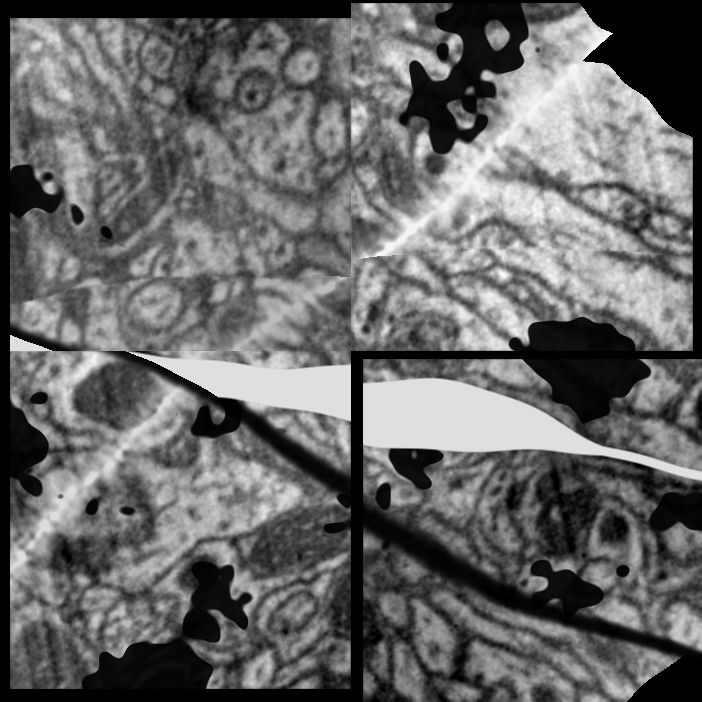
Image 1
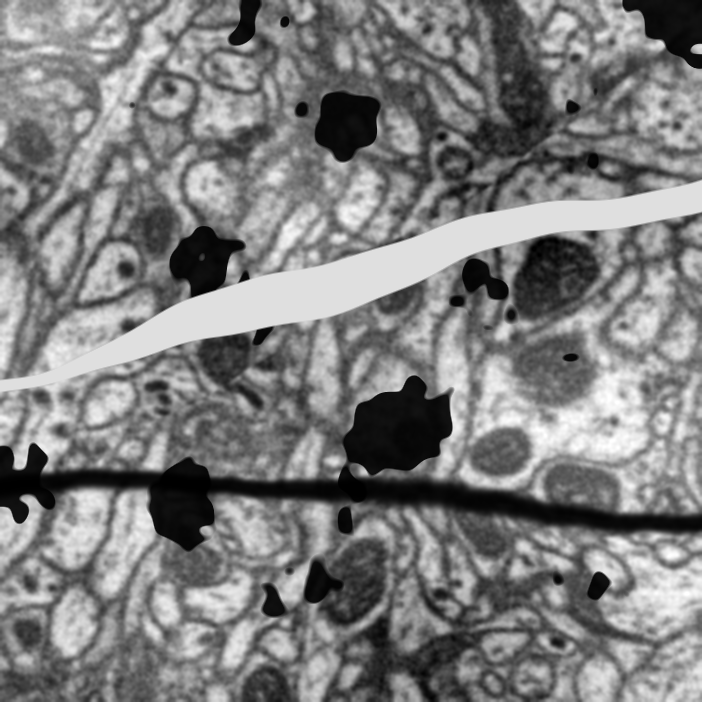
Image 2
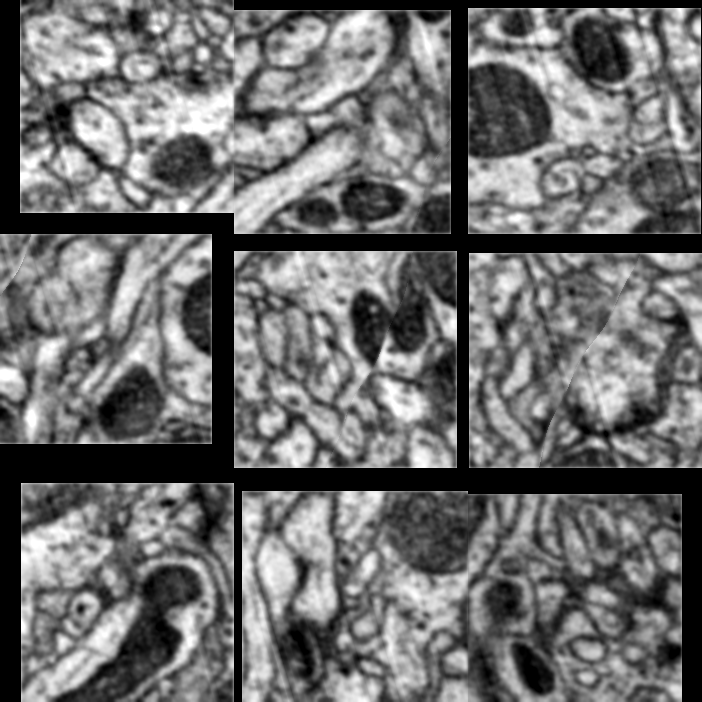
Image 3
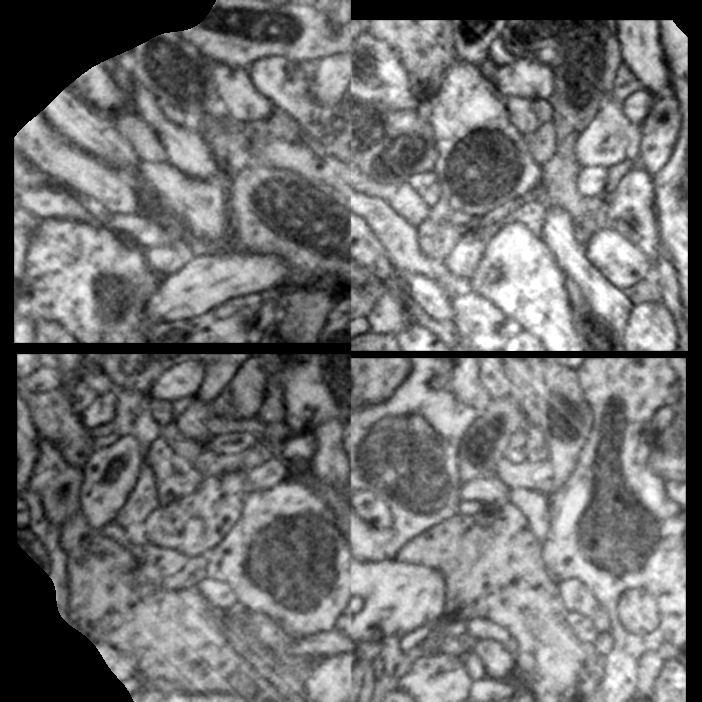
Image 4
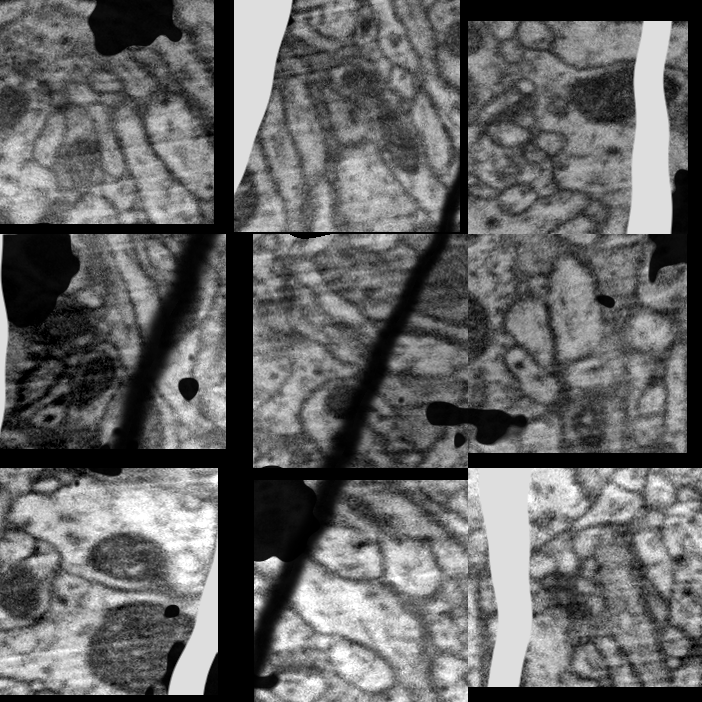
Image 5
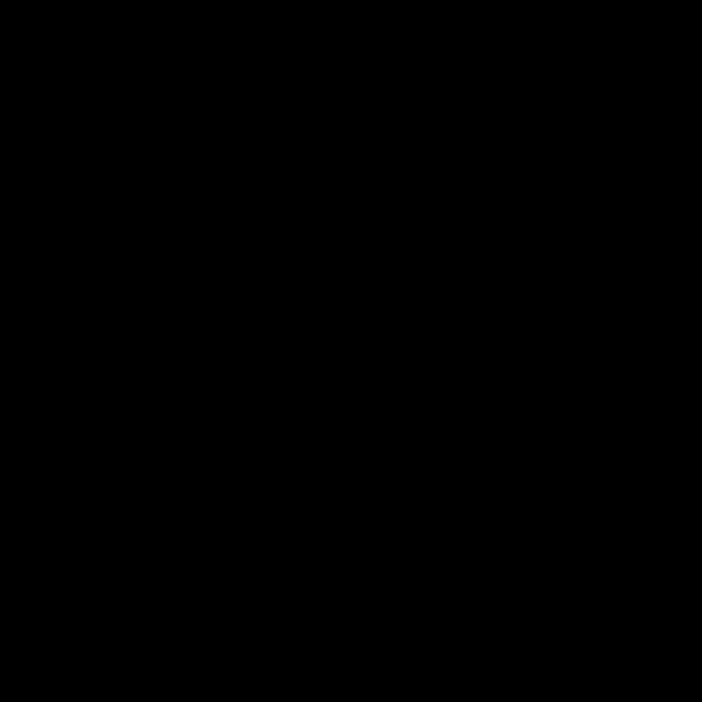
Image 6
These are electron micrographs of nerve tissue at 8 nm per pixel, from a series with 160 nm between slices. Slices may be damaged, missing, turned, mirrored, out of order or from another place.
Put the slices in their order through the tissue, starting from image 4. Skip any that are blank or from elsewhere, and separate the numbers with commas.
4, 1, 2, 5, 3

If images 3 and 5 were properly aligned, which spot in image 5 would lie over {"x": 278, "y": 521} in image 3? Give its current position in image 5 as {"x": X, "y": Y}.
{"x": 610, "y": 332}

